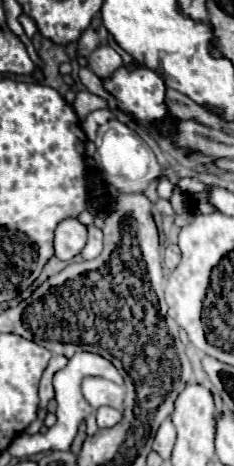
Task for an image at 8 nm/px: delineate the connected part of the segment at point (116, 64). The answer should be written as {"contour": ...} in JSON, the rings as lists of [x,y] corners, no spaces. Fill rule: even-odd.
{"contour":[[[103,45],[99,49],[95,49],[91,55],[89,55],[89,69],[99,77],[99,79],[105,79],[105,77],[111,77],[113,71],[117,71],[121,67],[121,57],[119,53],[109,47],[109,45]]]}

